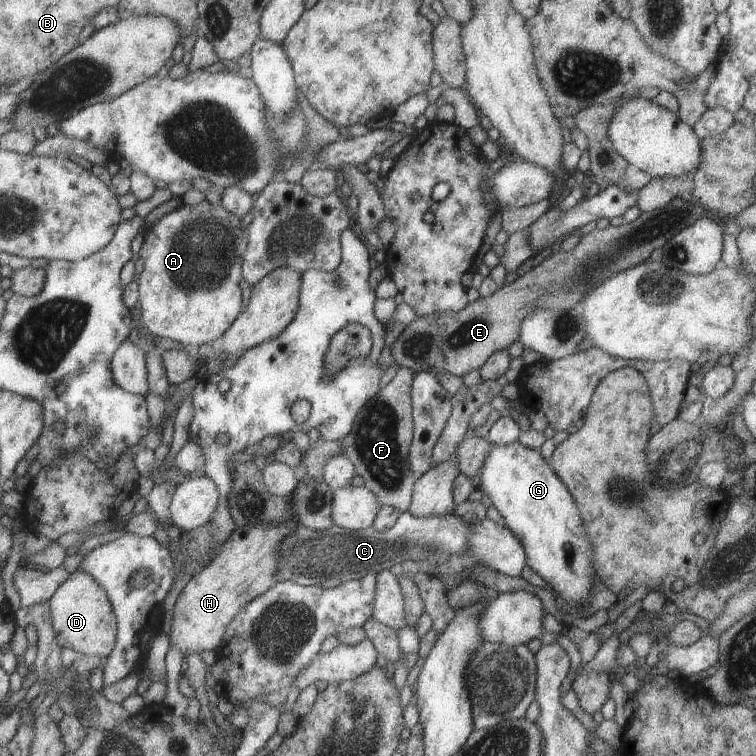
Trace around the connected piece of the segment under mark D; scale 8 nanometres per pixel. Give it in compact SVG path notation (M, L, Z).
M76 569L57 586L47 604L55 642L60 649L73 649L81 654L101 657L103 660L113 650L116 616L105 590L89 574Z

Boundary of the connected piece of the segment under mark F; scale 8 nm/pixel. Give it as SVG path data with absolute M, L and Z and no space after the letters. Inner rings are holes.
M399 367L385 387L372 396L361 410L355 414L353 426L347 436L338 440L343 446L343 455L355 468L355 474L363 480L367 490L371 490L377 500L393 506L400 513L409 508L413 484L418 476L413 474L407 460L407 450L412 438L411 385L414 372Z

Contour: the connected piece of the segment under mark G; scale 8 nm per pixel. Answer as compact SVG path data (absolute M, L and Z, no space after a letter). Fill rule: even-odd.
M517 441L507 446L492 445L475 482L521 542L527 566L569 606L585 604L591 580L596 577L591 566L591 540L585 534L577 504L539 451L525 448Z

